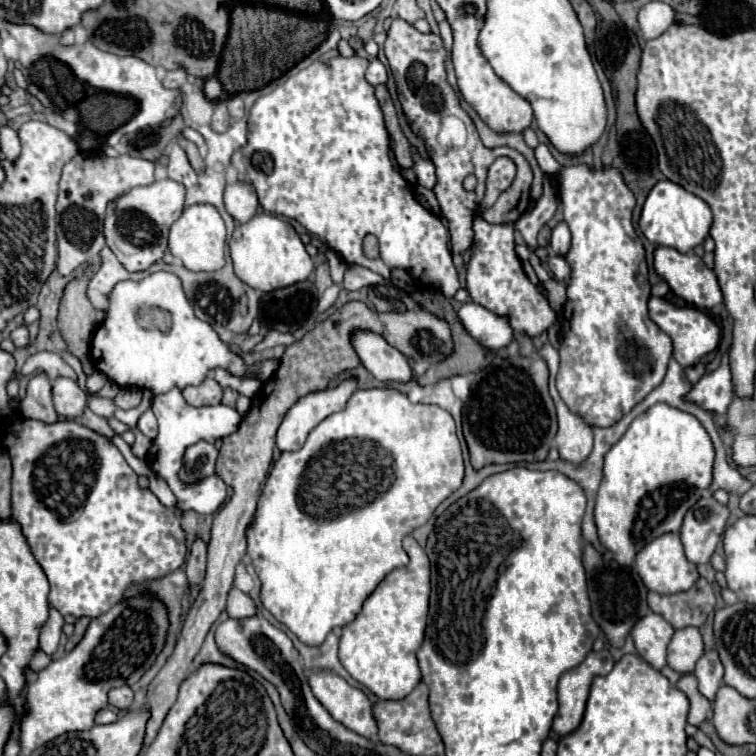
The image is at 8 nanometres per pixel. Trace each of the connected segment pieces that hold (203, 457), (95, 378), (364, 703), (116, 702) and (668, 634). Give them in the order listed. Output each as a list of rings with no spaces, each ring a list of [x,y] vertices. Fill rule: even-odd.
[[[196,442],[190,446],[184,454],[184,466],[178,472],[180,480],[184,484],[194,484],[200,482],[202,478],[208,478],[214,474],[214,464],[216,464],[218,450],[210,442]]]
[[[95,371],[91,376],[87,377],[86,388],[88,388],[88,392],[97,392],[107,381],[107,377],[102,372]]]
[[[312,672],[308,684],[334,720],[364,738],[374,738],[378,734],[372,702],[360,688],[350,686],[344,678],[332,672]]]
[[[120,686],[120,688],[110,690],[108,698],[110,698],[110,704],[114,708],[118,708],[118,710],[130,710],[132,700],[134,700],[134,692],[128,686]]]
[[[650,612],[646,618],[636,622],[630,634],[634,638],[636,652],[650,666],[662,670],[666,666],[666,648],[670,644],[674,628],[660,614]]]

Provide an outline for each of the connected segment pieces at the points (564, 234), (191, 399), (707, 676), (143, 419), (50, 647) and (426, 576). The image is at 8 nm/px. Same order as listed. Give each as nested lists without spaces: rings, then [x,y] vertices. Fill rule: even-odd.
[[[560,222],[554,230],[552,230],[552,250],[558,254],[558,256],[566,256],[568,250],[570,250],[570,230],[566,226],[566,222]]]
[[[206,378],[200,386],[188,386],[182,390],[184,400],[190,406],[210,406],[210,404],[220,404],[222,400],[222,388],[214,378]]]
[[[716,650],[712,652],[706,652],[698,664],[696,664],[696,670],[694,670],[696,678],[698,678],[698,688],[700,692],[708,698],[708,700],[714,700],[716,698],[716,692],[722,684],[722,674],[724,674],[724,668],[718,660],[718,654]]]
[[[146,410],[142,416],[140,416],[140,420],[138,420],[138,426],[136,426],[144,436],[148,436],[150,440],[156,436],[156,418],[154,418],[154,414],[152,414],[152,410]]]
[[[50,608],[50,618],[42,626],[42,632],[40,632],[40,650],[46,652],[48,656],[52,656],[56,652],[56,648],[58,648],[62,626],[64,626],[62,614],[56,608]]]
[[[412,536],[404,538],[404,550],[410,556],[408,566],[392,570],[376,590],[364,600],[360,614],[344,626],[340,636],[340,662],[382,700],[406,698],[420,682],[416,650],[424,640],[430,596],[430,560]]]

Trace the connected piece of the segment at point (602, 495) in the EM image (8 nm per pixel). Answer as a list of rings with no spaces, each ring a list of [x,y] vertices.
[[[654,404],[644,414],[634,418],[624,436],[608,450],[604,458],[604,478],[596,496],[596,528],[602,546],[620,566],[632,566],[638,550],[666,532],[678,532],[684,514],[698,502],[702,490],[712,482],[714,448],[702,424],[682,410],[668,404]]]

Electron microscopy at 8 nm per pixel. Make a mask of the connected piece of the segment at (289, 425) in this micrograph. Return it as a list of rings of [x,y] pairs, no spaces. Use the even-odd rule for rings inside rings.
[[[356,378],[342,380],[336,388],[326,388],[314,394],[306,394],[300,398],[284,416],[280,428],[276,446],[284,450],[300,450],[306,442],[308,434],[330,414],[340,412],[346,408],[346,402],[358,388]]]

